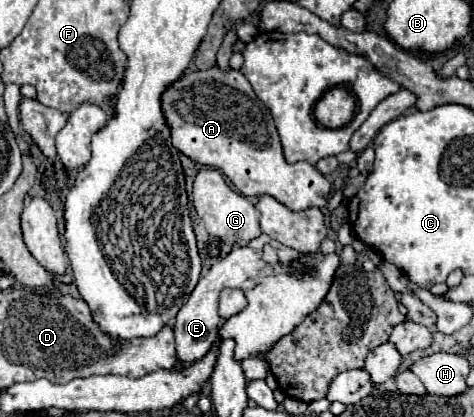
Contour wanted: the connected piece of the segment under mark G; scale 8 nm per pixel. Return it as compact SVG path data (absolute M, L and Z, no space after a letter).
M202 167L194 177L194 191L192 191L192 203L198 211L198 217L204 221L204 227L210 235L218 237L220 241L228 245L250 245L256 237L262 235L260 223L258 223L258 209L254 203L244 197L242 193L236 193L230 189L230 185L224 181L224 175L220 169L214 167Z

